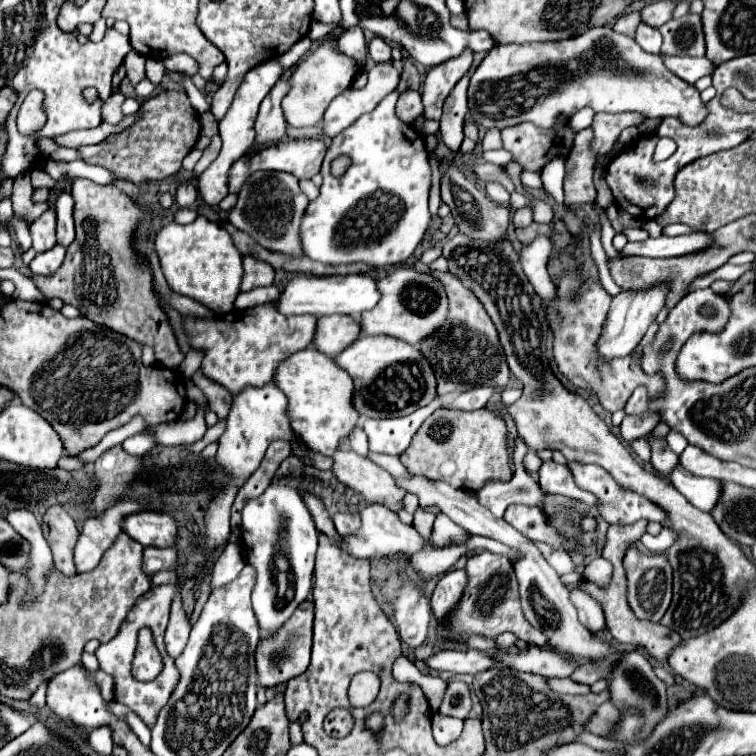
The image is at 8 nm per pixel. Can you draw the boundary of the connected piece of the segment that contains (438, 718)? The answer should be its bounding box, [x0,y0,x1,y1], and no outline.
[433,711,463,745]

